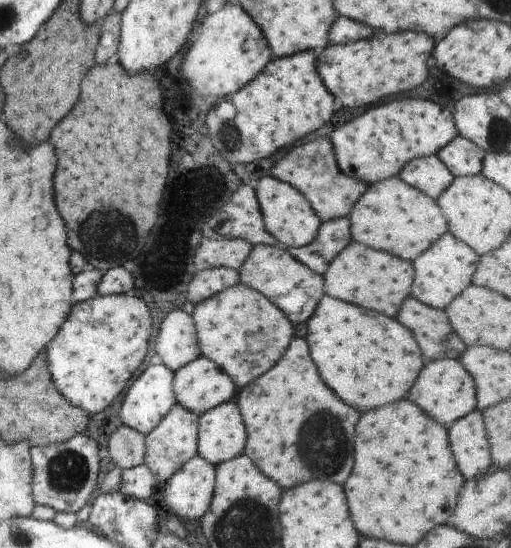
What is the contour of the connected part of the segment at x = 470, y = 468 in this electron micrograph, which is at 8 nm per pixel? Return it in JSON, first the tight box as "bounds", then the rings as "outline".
{"bounds":[447,410,493,480],"outline":[[[472,410],[447,427],[450,447],[465,480],[493,470],[489,439],[481,411]]]}

